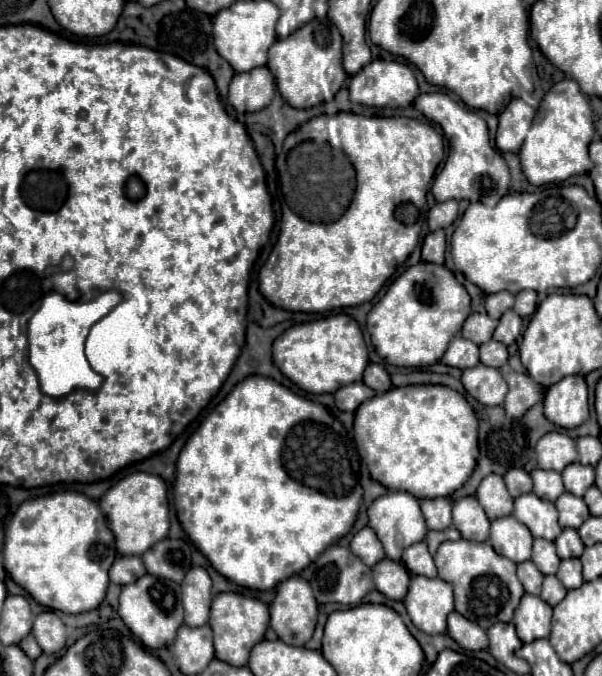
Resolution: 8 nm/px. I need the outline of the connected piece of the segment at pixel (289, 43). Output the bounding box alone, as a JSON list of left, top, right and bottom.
[266,18,348,108]

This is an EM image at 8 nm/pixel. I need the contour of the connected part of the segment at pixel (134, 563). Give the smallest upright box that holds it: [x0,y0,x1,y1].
[110,556,146,584]

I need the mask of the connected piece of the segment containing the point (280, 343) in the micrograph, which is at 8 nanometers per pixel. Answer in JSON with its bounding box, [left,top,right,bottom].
[272,314,368,394]

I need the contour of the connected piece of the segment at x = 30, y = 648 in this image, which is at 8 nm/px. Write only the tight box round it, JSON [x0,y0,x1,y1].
[20,634,42,660]

